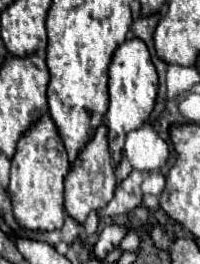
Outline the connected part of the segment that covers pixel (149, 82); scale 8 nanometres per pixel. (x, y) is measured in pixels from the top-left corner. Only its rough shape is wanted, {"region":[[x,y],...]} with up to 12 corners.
{"region":[[145,41],[119,45],[109,65],[109,149],[149,121],[157,71]]}

